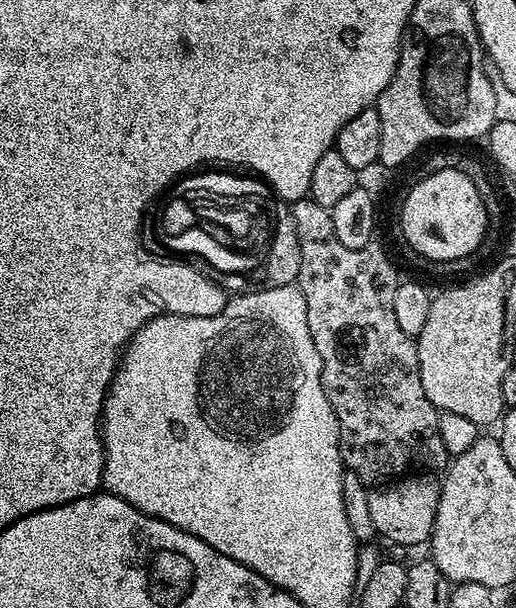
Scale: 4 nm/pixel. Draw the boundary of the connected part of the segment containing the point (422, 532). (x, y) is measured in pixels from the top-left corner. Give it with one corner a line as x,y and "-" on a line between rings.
410,474
394,479
389,486
389,489
385,489
385,486
374,487
369,493
374,533
393,544
424,545
435,526
435,514
439,510
441,493
440,483
429,474

